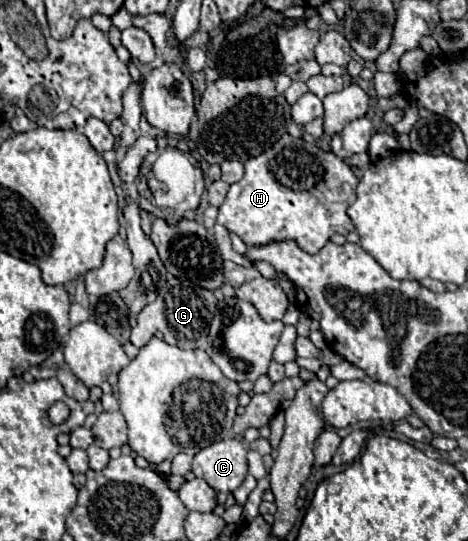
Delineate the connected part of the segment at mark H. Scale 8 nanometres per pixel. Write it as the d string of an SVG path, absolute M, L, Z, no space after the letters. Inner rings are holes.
M284 134L270 150L248 160L244 168L244 178L230 186L226 200L218 210L218 224L238 234L246 246L266 246L272 242L294 240L304 252L316 254L334 234L348 236L354 230L346 208L356 200L359 179L336 154L322 152L304 138L292 138L290 134Z

